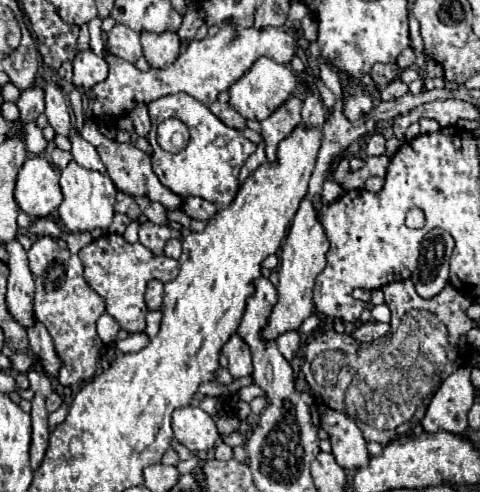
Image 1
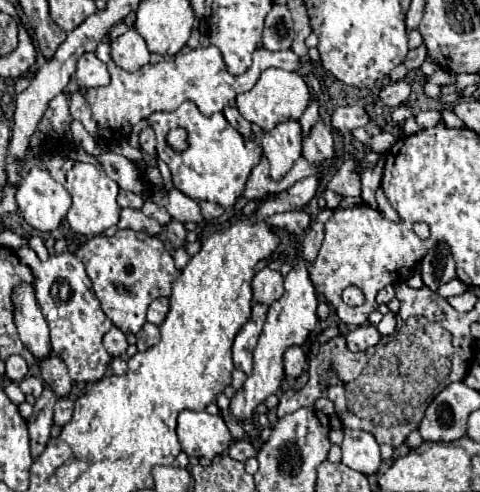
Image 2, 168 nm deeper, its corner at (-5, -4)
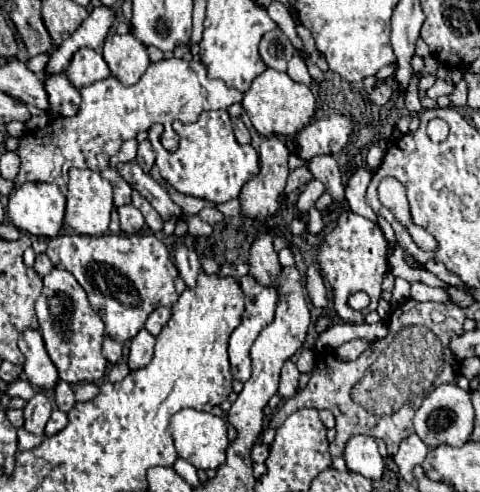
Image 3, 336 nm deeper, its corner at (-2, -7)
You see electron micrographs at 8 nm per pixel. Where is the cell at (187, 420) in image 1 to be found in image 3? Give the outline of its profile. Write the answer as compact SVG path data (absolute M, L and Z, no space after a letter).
M182 409L172 417L170 431L172 431L172 439L174 439L178 455L186 459L188 463L192 463L196 469L216 469L224 463L230 441L228 441L226 423L220 417L206 411Z

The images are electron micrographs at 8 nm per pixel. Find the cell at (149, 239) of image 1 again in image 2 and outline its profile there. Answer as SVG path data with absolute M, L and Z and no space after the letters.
M123 208L120 212L119 228L131 228L135 232L147 232L149 236L155 236L161 232L159 222L155 222L153 218L147 218L141 210L133 210L133 208Z

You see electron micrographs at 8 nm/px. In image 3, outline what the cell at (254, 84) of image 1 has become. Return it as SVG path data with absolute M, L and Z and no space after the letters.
M266 69L262 75L258 75L250 89L244 93L242 99L242 107L248 113L254 129L264 135L296 135L302 127L306 127L314 115L314 107L316 107L316 99L312 95L312 91L302 85L296 83L288 77L288 73L282 71L274 71L274 69Z

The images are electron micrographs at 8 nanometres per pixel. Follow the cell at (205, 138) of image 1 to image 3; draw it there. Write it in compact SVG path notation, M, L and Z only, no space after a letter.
M206 111L196 123L174 121L172 127L180 135L180 147L174 153L162 147L160 135L164 127L158 123L148 129L148 141L154 147L156 165L162 179L180 193L200 197L212 203L226 203L238 197L244 183L258 175L258 151L252 145L242 147L234 139L232 121L226 111Z

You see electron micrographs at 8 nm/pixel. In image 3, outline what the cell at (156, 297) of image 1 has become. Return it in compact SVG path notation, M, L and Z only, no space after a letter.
M156 307L146 321L146 329L156 337L160 333L160 329L168 323L168 319L170 319L170 309L168 307Z

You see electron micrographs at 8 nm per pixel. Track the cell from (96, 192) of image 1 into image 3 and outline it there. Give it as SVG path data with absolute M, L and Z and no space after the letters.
M70 169L70 181L66 191L66 223L80 235L104 235L108 233L112 213L112 185L100 177L98 171Z

